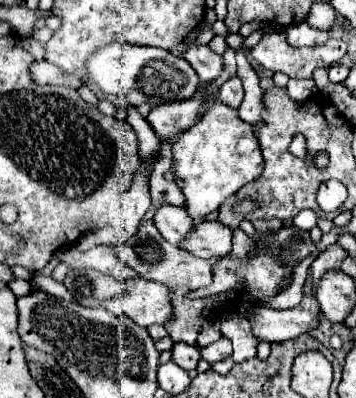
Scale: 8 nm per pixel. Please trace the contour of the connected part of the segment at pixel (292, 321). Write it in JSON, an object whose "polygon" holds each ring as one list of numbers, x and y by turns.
{"polygon":[[308,271,302,302,290,310,272,310,260,306,250,318,252,334,262,342,282,342,310,332,316,326,316,318,320,314,318,302,312,296,311,288,312,280]]}

